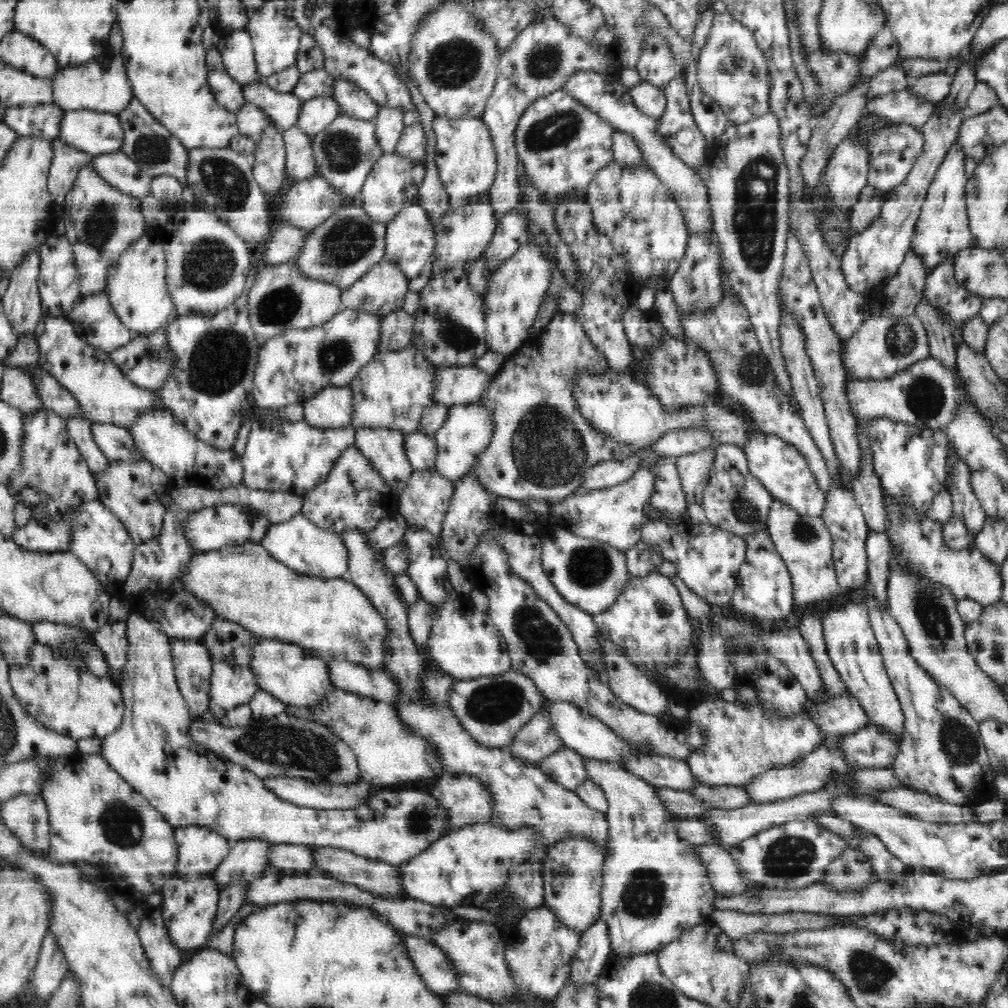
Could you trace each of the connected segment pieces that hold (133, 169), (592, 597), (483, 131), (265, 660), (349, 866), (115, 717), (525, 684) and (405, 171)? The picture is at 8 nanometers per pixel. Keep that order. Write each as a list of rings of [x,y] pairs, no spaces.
[[[121,150],[100,155],[93,158],[92,164],[105,182],[139,199],[151,194],[150,178],[142,176],[139,165],[132,158]]]
[[[557,528],[552,536],[541,537],[541,565],[552,582],[554,589],[558,591],[564,601],[590,616],[606,612],[612,607],[615,600],[626,590],[630,584],[630,575],[627,571],[626,552],[620,552],[617,548],[606,542],[598,542],[589,538],[582,538],[565,528]]]
[[[436,117],[433,127],[437,139],[434,162],[440,181],[448,193],[449,205],[452,209],[458,209],[464,204],[478,202],[480,194],[484,194],[494,183],[498,162],[490,130],[483,118],[450,121],[448,118]]]
[[[266,639],[259,642],[252,652],[249,668],[255,676],[259,690],[265,690],[287,706],[312,708],[319,703],[328,691],[335,686],[331,683],[326,661],[321,654],[302,649],[294,643],[282,643],[276,639]]]
[[[313,846],[311,850],[313,860],[315,860],[316,872],[338,879],[343,883],[352,884],[364,892],[384,895],[384,897],[390,898],[404,898],[404,889],[400,885],[399,865],[376,862],[369,858],[361,857],[351,850],[331,846]]]
[[[37,642],[27,665],[10,665],[8,676],[17,702],[25,712],[50,730],[76,740],[96,736],[100,739],[122,725],[125,704],[118,683],[94,676],[78,658],[58,653]]]
[[[506,670],[496,676],[456,681],[449,694],[449,707],[460,725],[480,744],[488,748],[509,746],[516,733],[524,727],[544,704],[544,694],[526,674]]]
[[[396,152],[383,154],[366,178],[358,202],[372,221],[387,224],[395,220],[396,214],[406,206],[414,204],[424,178],[426,178],[426,166],[418,165]]]

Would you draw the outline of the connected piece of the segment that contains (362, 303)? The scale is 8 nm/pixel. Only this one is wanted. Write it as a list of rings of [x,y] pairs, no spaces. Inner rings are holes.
[[[383,260],[373,266],[358,282],[342,291],[341,307],[386,316],[402,309],[409,280],[400,267]]]

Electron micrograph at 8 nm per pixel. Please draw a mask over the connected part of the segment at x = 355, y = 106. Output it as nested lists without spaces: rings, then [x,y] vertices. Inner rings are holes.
[[[335,77],[333,80],[332,97],[340,104],[343,115],[354,119],[373,120],[378,116],[380,106],[372,101],[368,93],[353,82]]]

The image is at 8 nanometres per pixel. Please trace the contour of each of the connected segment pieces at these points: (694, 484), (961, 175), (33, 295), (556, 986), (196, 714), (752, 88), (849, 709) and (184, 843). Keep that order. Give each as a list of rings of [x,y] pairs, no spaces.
[[[713,445],[704,448],[704,450],[676,458],[681,487],[689,505],[701,504],[714,459]]]
[[[960,136],[946,155],[946,159],[940,164],[933,182],[928,187],[911,242],[912,251],[916,252],[923,261],[923,266],[928,273],[932,273],[936,266],[942,264],[944,258],[977,246],[976,239],[973,238],[969,228],[966,210],[965,197],[969,179],[966,178],[966,155],[960,145]]]
[[[35,249],[31,254],[16,266],[15,274],[9,279],[7,289],[1,297],[1,304],[3,313],[6,318],[11,322],[14,334],[20,339],[24,334],[35,334],[36,326],[40,319],[43,317],[41,311],[41,296],[39,295],[39,286],[37,283],[39,277],[40,255],[39,250]]]
[[[540,904],[540,908],[530,910],[517,925],[517,930],[512,937],[506,939],[505,959],[510,974],[514,979],[515,986],[525,994],[531,994],[536,998],[536,1001],[553,1002],[558,996],[562,987],[567,984],[567,976],[570,972],[572,959],[575,958],[576,951],[580,948],[580,939],[582,934],[578,934],[575,930],[568,928],[560,922],[552,911]]]
[[[202,640],[171,642],[176,682],[194,720],[204,719],[209,708],[213,660],[206,646]]]
[[[725,11],[713,16],[707,39],[696,59],[696,74],[692,79],[697,81],[701,92],[716,101],[730,124],[742,125],[770,111],[771,74],[767,58],[753,32],[730,13]]]
[[[850,694],[834,697],[828,704],[812,705],[808,715],[814,719],[826,739],[855,733],[869,724],[864,708],[858,699]]]
[[[206,826],[174,829],[177,842],[176,876],[182,880],[208,877],[228,856],[230,842]]]

